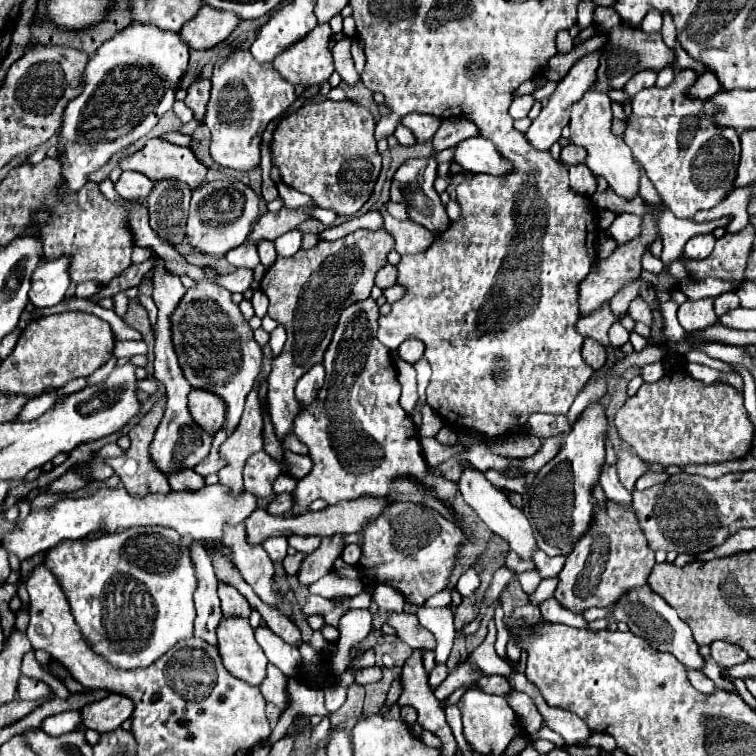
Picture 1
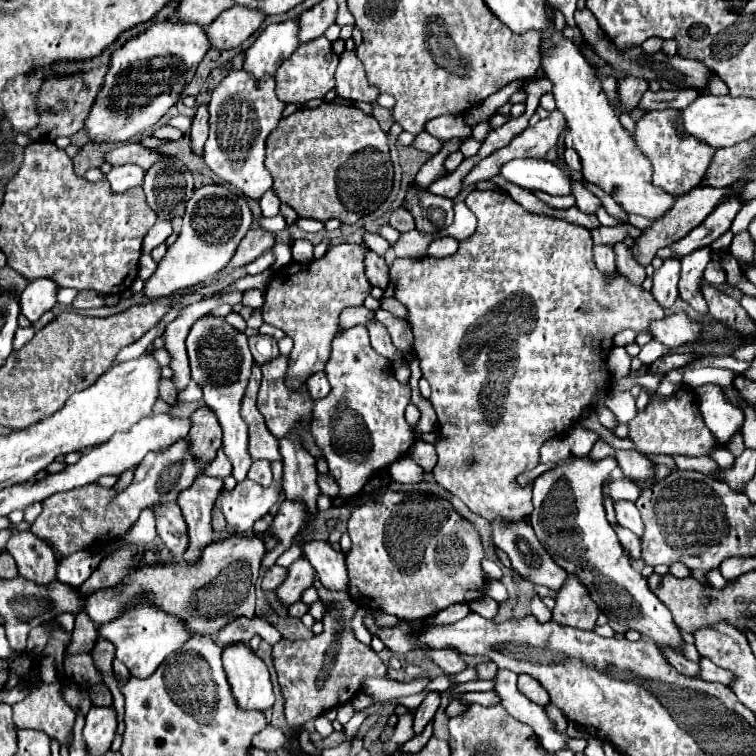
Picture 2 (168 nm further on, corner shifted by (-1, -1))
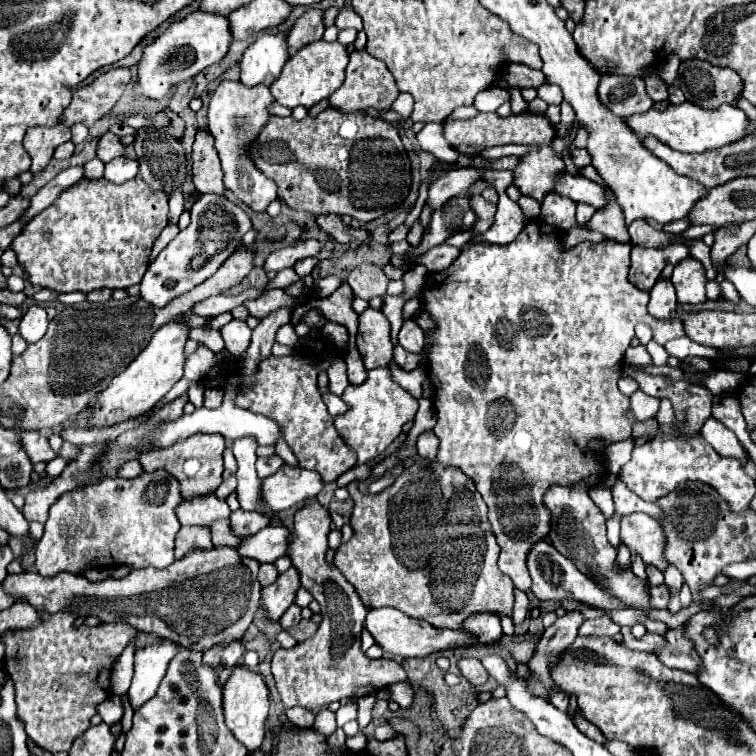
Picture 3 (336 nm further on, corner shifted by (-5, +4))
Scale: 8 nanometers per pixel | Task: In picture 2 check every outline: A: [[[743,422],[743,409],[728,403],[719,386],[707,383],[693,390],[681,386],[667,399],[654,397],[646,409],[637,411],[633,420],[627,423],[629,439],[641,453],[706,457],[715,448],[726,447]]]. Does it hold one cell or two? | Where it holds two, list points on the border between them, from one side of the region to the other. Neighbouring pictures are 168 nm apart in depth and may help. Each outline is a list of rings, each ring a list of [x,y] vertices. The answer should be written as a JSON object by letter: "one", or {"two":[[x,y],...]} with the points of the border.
{"A":{"two":[[693,390],[695,402],[703,423],[719,446]]}}

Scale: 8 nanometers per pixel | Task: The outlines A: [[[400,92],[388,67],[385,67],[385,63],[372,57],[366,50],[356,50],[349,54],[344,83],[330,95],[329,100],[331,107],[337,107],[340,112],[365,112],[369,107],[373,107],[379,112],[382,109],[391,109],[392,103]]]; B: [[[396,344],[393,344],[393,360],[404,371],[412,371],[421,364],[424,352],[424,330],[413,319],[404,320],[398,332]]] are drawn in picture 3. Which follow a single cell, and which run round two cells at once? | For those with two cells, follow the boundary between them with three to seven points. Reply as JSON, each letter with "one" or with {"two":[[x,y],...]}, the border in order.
{"A":"one","B":{"two":[[397,342],[407,350],[420,354]]}}

